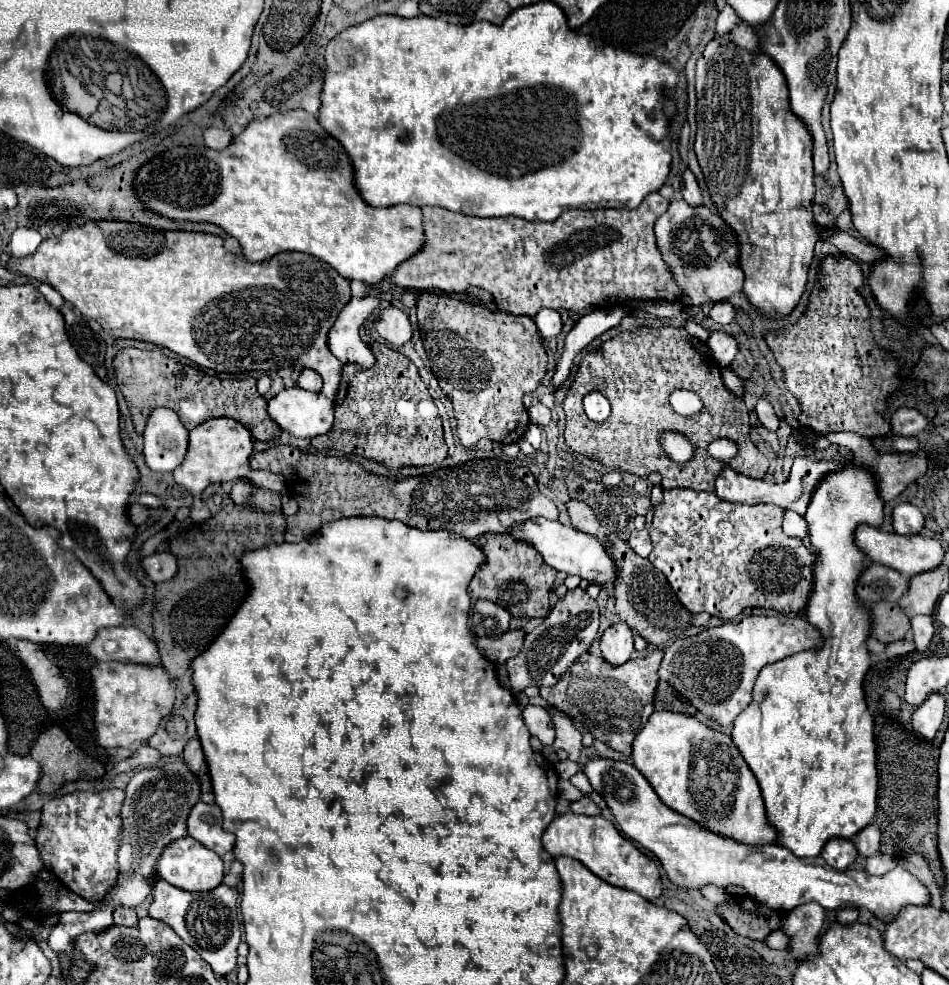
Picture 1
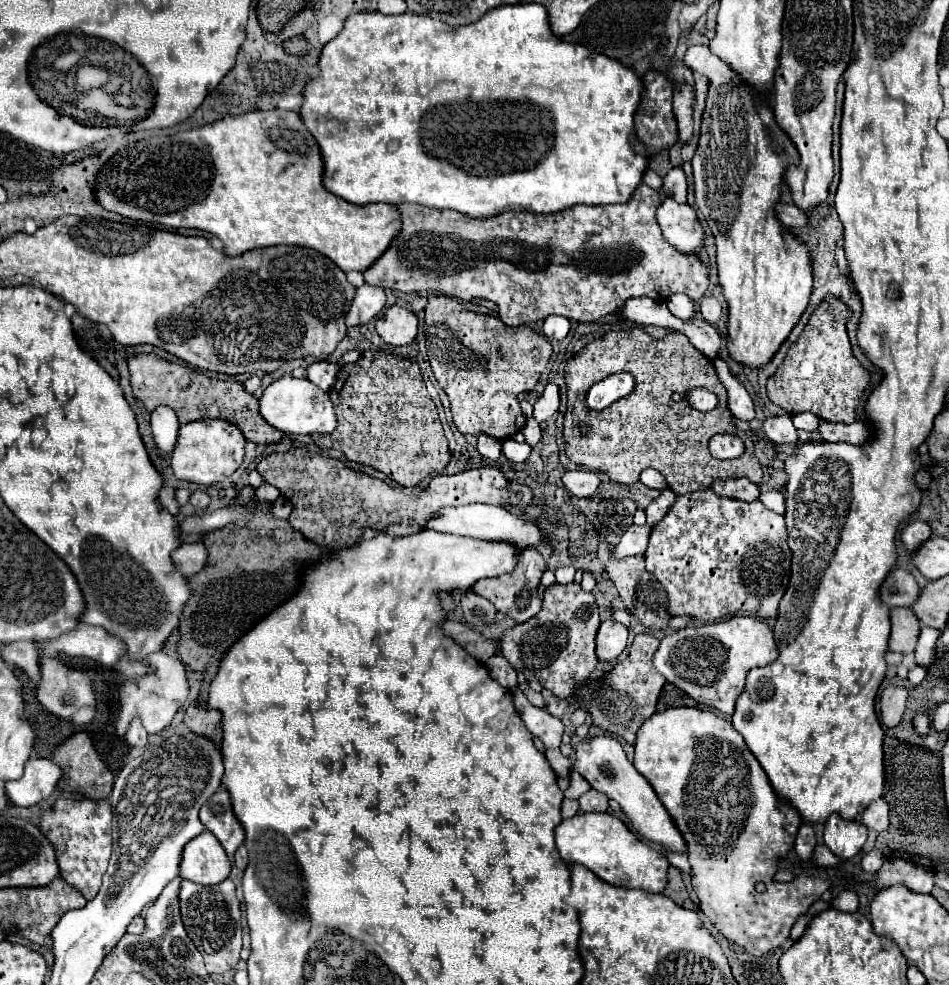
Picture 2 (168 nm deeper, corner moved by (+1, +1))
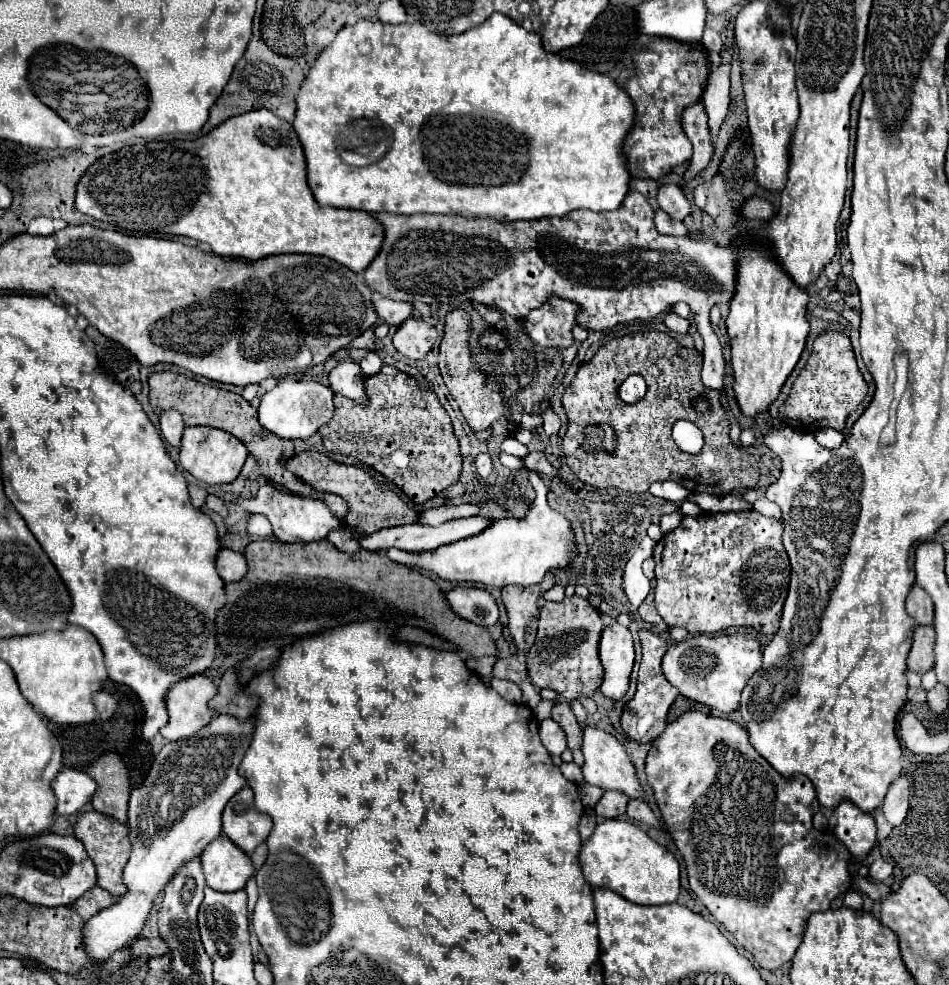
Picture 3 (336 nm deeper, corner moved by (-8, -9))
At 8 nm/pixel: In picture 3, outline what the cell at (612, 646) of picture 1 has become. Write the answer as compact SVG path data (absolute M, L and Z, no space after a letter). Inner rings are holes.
M617 622L607 626L601 632L599 658L605 668L601 692L611 700L621 700L629 688L629 674L635 658L635 646L629 628Z

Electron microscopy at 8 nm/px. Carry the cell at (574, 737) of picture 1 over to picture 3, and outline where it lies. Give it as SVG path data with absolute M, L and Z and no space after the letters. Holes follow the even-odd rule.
M493 678L493 680L491 680L491 688L493 688L497 694L501 694L505 700L509 700L509 702L515 702L515 704L521 702L521 690L519 690L519 686L517 686L515 682L511 682L511 680Z

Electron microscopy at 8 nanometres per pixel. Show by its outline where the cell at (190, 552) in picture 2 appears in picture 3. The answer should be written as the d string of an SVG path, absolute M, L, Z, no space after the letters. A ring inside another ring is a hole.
M221 548L215 556L215 568L221 576L221 580L227 582L237 582L247 574L247 564L243 560L243 554L237 554L233 550Z

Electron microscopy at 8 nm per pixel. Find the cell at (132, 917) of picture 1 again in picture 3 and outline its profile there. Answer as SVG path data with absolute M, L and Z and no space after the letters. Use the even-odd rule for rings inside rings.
M139 936L139 940L131 946L135 948L135 956L155 956L155 954L165 954L167 946L163 938L143 938Z

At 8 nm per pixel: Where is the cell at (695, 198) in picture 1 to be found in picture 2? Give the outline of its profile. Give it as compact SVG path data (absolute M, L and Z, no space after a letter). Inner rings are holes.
M672 168L672 170L664 176L662 192L664 192L666 196L670 196L672 200L680 202L680 204L686 202L686 176L684 176L682 168Z

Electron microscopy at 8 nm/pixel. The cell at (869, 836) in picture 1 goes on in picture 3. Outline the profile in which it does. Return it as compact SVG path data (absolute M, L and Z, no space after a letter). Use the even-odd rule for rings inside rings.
M901 774L899 780L895 780L895 784L891 784L881 812L885 816L885 820L895 828L905 820L907 814L907 806L909 806L909 780Z

